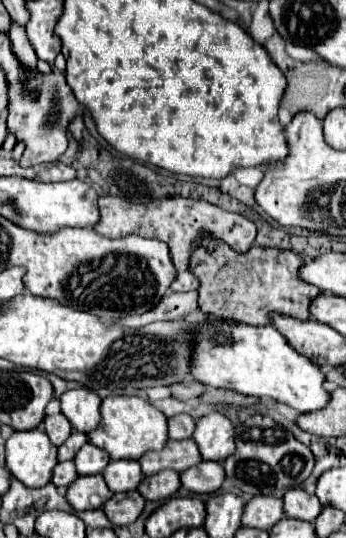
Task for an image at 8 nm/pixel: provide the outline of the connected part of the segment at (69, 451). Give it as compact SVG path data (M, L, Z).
M73 431L71 437L59 447L59 461L69 461L75 457L75 453L85 445L87 437L85 433L79 433L79 431Z

